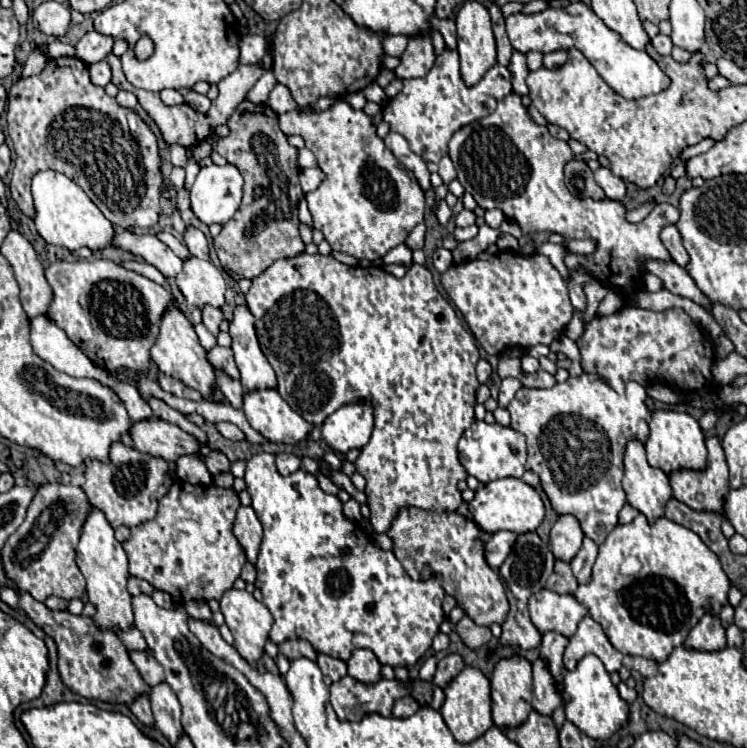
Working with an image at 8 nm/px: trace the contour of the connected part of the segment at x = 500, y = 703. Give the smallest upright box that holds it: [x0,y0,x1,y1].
[491,655,533,727]

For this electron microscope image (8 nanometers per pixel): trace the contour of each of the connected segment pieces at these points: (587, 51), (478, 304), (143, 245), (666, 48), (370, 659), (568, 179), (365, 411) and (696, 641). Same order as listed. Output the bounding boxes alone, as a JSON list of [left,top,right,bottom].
[[505,1,671,99],[441,253,573,355],[109,229,181,279],[651,33,673,55],[347,649,381,683],[565,161,605,199],[321,403,375,453],[685,613,727,649]]

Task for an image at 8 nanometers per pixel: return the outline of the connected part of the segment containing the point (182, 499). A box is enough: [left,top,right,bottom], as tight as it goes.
[123,481,247,603]

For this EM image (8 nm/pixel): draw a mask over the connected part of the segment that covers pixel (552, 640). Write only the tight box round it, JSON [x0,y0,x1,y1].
[541,631,569,687]

